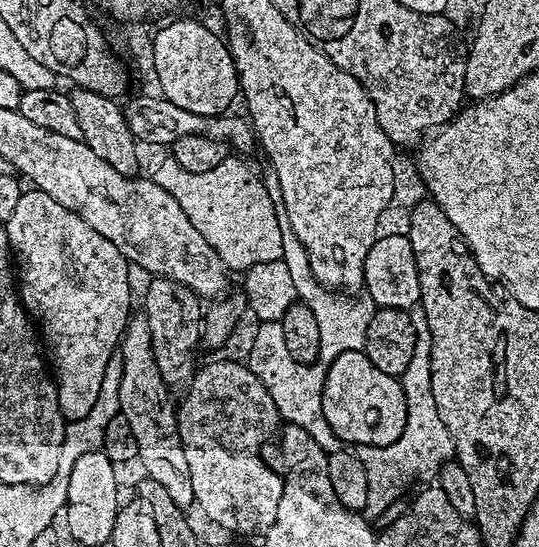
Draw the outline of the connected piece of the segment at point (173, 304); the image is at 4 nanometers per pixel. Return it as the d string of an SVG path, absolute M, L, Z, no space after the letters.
M155 278L150 282L152 284L148 286L147 293L143 296L141 310L149 322L153 358L168 389L183 390L190 384L197 371L195 347L200 347L201 344L205 304L198 294L189 290L189 286L181 286L181 282L162 278Z

